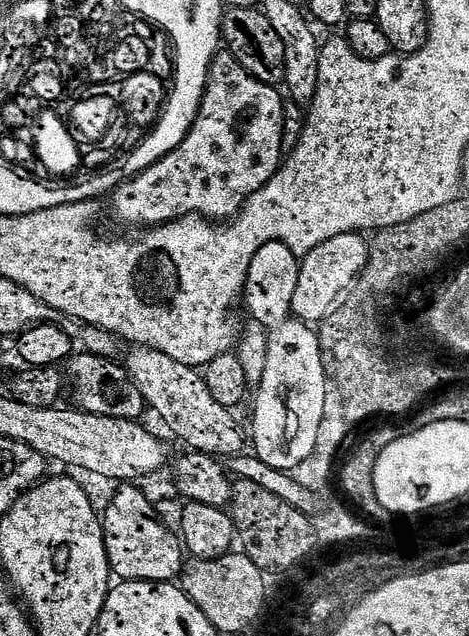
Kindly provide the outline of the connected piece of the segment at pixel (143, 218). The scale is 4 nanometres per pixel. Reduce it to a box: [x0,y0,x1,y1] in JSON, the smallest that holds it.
[114,52,285,228]

